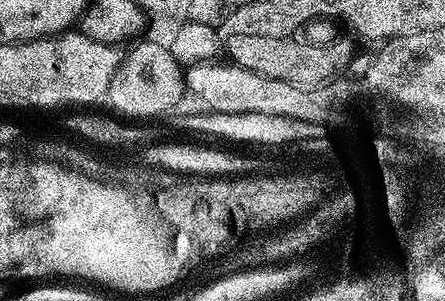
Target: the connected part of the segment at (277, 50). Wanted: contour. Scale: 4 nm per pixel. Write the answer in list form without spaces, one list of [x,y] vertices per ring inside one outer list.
[[[233,35],[226,39],[225,54],[227,52],[226,57],[232,63],[249,72],[272,77],[273,80],[289,81],[302,88],[312,88],[330,83],[336,76],[342,75],[339,73],[350,64],[355,46],[350,42],[352,39],[347,38],[335,38],[324,46],[310,46],[307,42],[297,42],[294,37],[269,39],[268,36]]]

